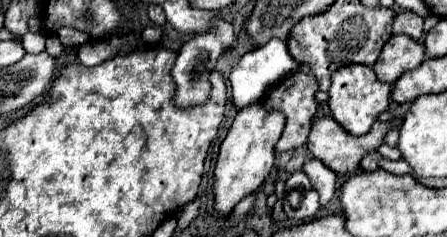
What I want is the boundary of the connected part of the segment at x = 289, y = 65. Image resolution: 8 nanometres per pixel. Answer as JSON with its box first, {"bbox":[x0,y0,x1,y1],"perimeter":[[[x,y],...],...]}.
{"bbox":[230,37,298,109],"perimeter":[[[272,37],[266,45],[252,49],[250,53],[246,53],[240,63],[232,69],[230,73],[230,83],[232,83],[232,95],[234,95],[234,103],[238,109],[262,99],[266,95],[266,91],[270,91],[270,87],[274,87],[274,83],[278,83],[278,79],[290,75],[290,71],[296,71],[298,63],[290,57],[286,41]]]}

